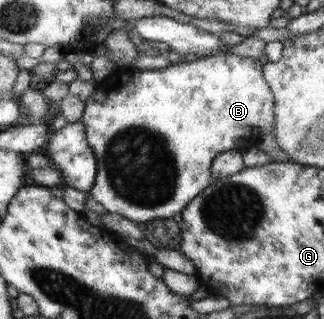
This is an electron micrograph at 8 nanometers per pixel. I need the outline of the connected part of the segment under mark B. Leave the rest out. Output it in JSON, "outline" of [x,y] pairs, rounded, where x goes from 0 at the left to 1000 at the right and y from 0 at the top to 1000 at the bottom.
{"outline":[[[676,163],[657,176],[614,179],[596,194],[549,194],[534,185],[534,197],[494,216],[432,219],[423,210],[386,210],[367,229],[333,241],[302,263],[284,295],[259,313],[259,345],[253,370],[262,401],[262,423],[275,461],[293,483],[302,520],[293,552],[293,580],[275,608],[318,655],[336,668],[361,668],[373,680],[410,699],[466,699],[485,687],[528,687],[543,671],[562,668],[565,655],[583,643],[627,592],[651,580],[660,564],[651,549],[651,514],[667,486],[707,470],[747,470],[802,448],[809,429],[827,417],[843,420],[852,395],[846,310],[830,263],[818,254],[809,201],[802,188],[778,179],[750,179],[710,163]]]}

